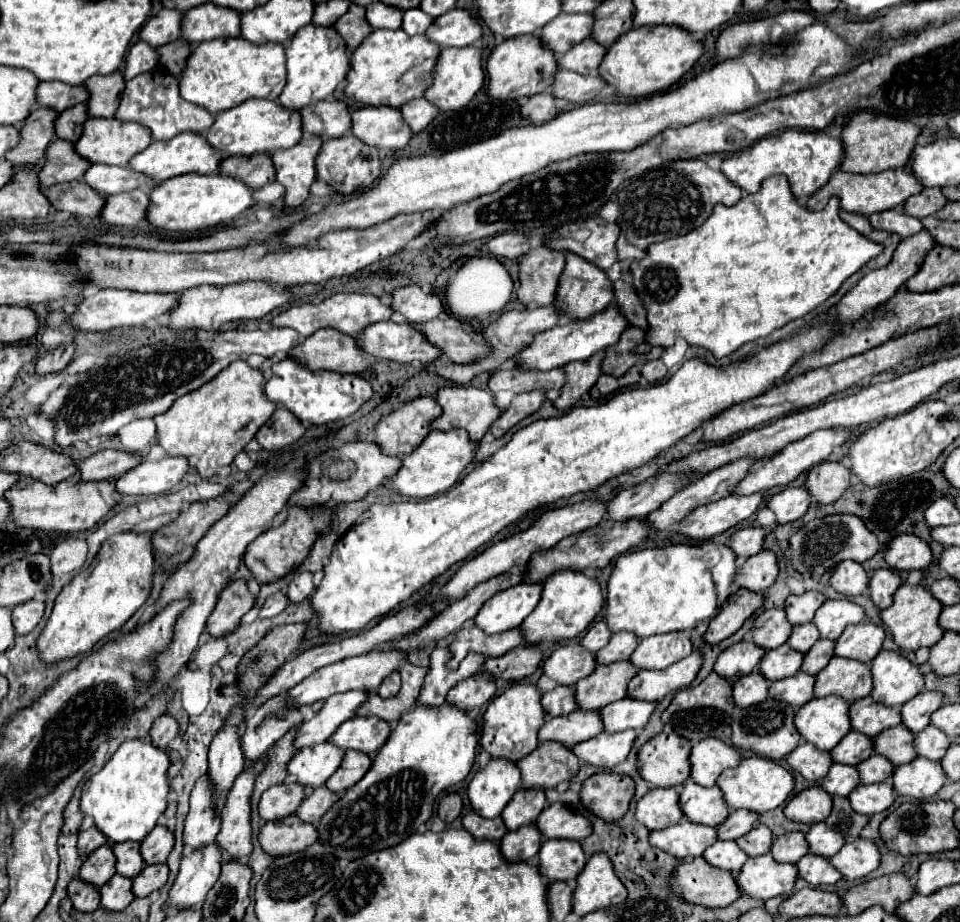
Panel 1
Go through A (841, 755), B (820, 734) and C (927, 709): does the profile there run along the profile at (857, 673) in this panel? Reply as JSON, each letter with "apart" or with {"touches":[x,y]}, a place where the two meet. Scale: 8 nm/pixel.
{"A":"apart","B":{"touches":[834,695]},"C":"apart"}

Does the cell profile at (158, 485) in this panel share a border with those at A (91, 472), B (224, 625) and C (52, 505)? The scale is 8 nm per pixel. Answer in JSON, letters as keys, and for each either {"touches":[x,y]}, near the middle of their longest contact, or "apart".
{"A":{"touches":[130,470]},"B":"apart","C":{"touches":[117,489]}}

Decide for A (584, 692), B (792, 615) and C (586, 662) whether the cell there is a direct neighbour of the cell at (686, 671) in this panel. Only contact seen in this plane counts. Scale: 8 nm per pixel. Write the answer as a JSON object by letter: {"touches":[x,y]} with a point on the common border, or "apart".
{"A":{"touches":[629,682]},"B":"apart","C":"apart"}

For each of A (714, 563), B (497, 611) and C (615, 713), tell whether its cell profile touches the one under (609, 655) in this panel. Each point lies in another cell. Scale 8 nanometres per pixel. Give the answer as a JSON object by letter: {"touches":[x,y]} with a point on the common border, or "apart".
{"A":{"touches":[628,631]},"B":"apart","C":"apart"}

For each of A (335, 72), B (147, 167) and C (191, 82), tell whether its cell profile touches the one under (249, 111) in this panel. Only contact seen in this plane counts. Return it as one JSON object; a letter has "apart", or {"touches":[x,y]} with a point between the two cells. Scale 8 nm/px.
{"A":{"touches":[285,107]},"B":{"touches":[212,146]},"C":{"touches":[246,100]}}

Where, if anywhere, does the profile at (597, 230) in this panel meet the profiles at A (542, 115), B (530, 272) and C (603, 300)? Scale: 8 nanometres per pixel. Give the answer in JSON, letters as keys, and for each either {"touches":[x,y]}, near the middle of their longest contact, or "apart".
{"A":"apart","B":{"touches":[551,248]},"C":{"touches":[585,259]}}

